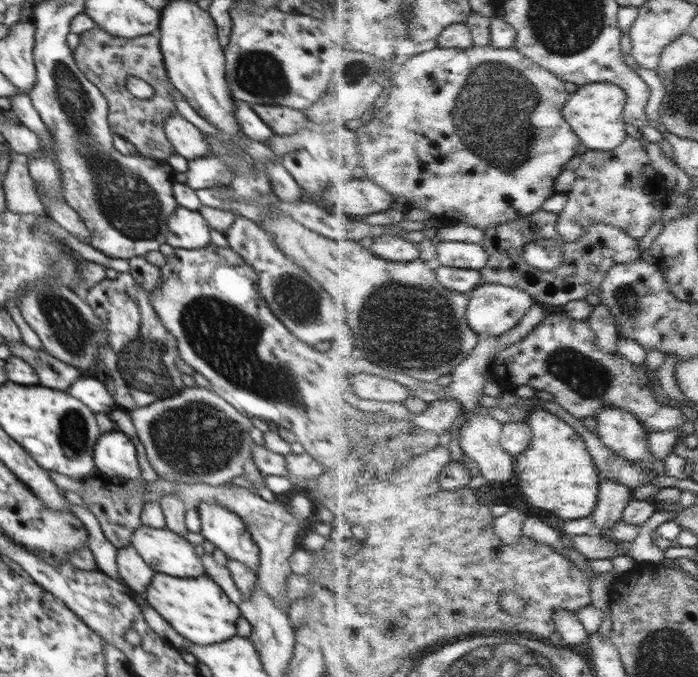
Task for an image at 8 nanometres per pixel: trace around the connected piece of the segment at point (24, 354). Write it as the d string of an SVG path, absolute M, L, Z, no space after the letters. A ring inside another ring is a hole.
M5 342L12 355L24 358L26 363L34 366L34 370L40 374L40 384L56 390L68 390L72 382L80 378L78 368L68 366L65 362L54 358L50 353L42 352L42 349L34 350L28 346L18 346L16 342Z

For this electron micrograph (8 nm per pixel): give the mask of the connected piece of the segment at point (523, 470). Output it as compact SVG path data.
M536 407L530 424L534 438L530 448L516 458L520 490L535 508L547 509L562 519L588 518L599 506L601 469L586 437L558 414Z

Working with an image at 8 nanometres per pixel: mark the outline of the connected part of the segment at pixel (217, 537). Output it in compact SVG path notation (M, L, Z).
M200 502L196 510L200 515L200 521L202 521L202 530L200 534L204 539L210 541L216 548L220 548L226 555L226 558L239 560L257 574L258 565L260 565L259 548L250 535L242 517L220 504L215 504L215 502Z

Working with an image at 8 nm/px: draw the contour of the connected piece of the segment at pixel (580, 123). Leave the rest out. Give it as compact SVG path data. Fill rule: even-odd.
M590 83L582 85L573 93L565 108L565 118L580 136L583 145L596 151L616 150L629 137L626 130L625 110L629 94L614 83Z

